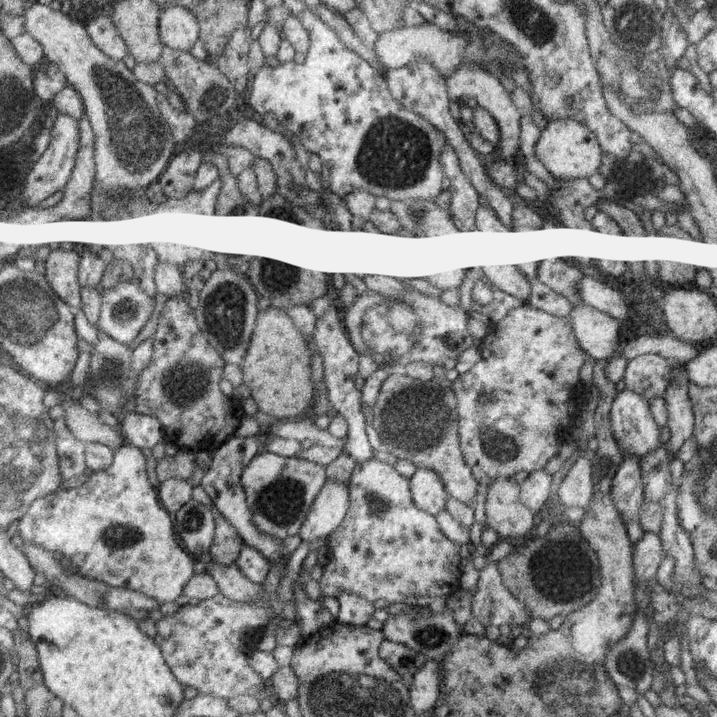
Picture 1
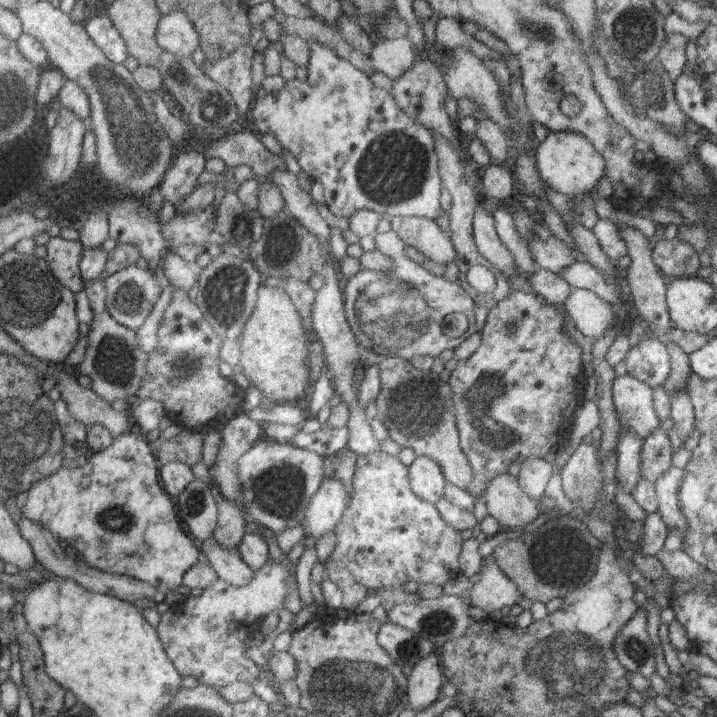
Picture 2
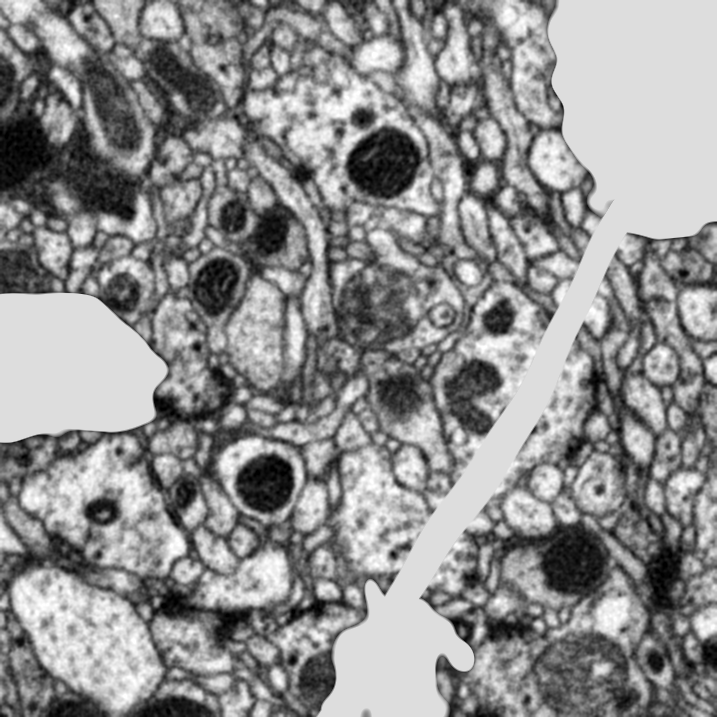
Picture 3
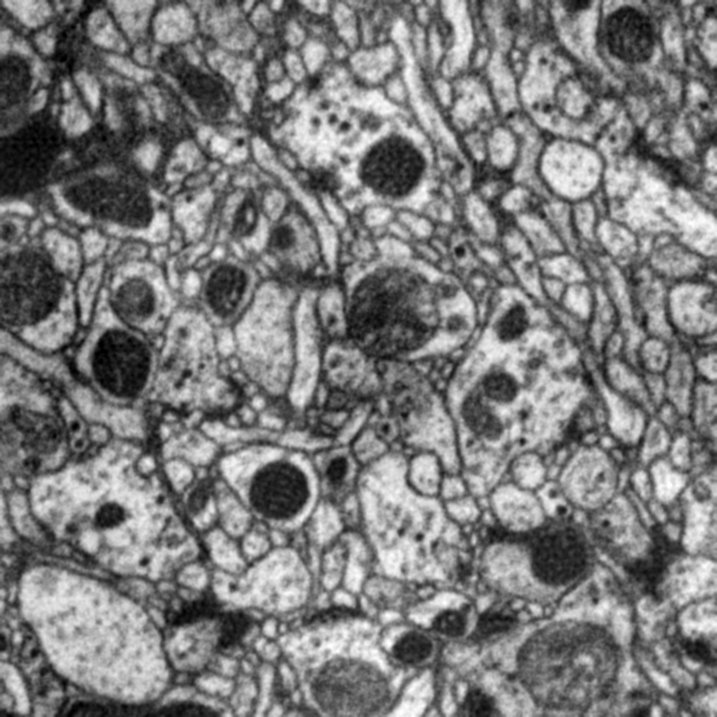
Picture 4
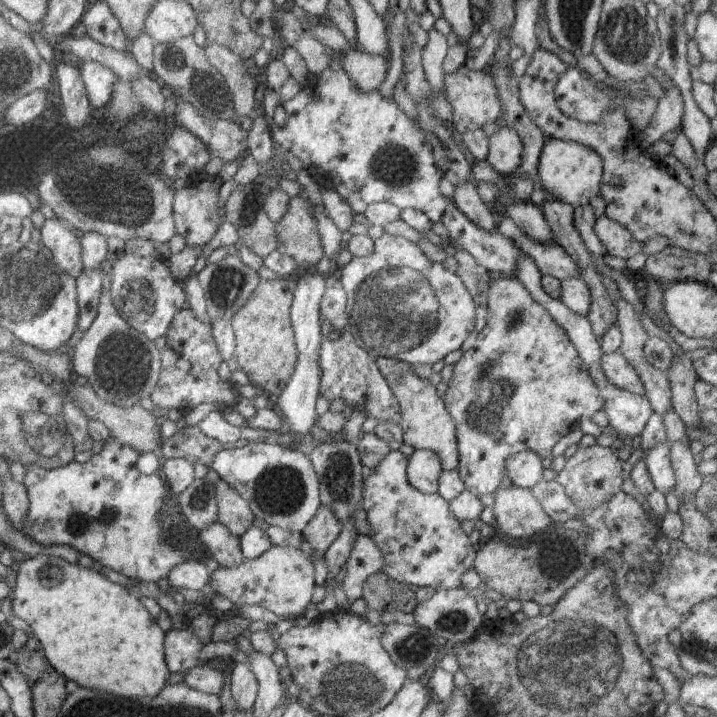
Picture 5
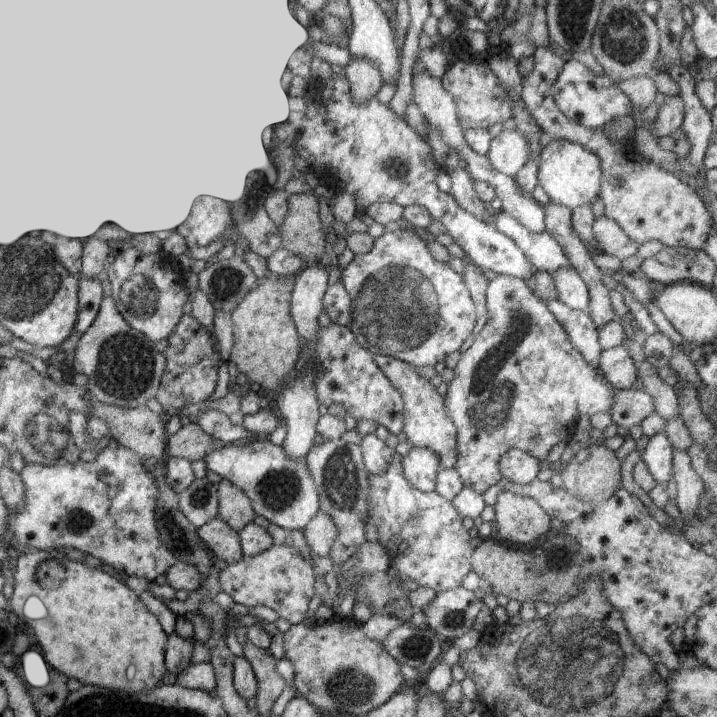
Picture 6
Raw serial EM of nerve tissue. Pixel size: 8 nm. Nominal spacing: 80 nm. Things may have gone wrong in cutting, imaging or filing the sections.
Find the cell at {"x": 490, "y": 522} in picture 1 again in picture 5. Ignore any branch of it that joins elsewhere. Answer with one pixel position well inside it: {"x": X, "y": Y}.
{"x": 518, "y": 513}

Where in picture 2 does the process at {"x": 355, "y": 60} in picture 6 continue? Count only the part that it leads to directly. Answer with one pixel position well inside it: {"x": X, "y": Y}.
{"x": 392, "y": 57}

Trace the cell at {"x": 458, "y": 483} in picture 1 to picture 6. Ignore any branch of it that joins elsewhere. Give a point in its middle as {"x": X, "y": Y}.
{"x": 429, "y": 427}

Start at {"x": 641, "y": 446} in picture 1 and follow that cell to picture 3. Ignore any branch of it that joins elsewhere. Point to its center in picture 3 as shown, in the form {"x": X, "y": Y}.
{"x": 640, "y": 395}

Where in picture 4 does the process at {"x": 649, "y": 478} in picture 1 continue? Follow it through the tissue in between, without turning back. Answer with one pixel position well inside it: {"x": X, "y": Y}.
{"x": 657, "y": 440}

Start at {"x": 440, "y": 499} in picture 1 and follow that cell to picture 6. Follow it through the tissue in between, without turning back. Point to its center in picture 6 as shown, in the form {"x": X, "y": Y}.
{"x": 420, "y": 466}

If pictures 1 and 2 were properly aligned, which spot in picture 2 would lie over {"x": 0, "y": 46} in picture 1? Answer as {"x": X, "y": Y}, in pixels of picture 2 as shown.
{"x": 0, "y": 49}

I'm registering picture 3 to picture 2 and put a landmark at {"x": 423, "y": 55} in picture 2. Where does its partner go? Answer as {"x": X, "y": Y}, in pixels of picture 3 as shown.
{"x": 418, "y": 52}

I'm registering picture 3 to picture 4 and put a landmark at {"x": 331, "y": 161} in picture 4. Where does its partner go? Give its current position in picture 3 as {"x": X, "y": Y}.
{"x": 321, "y": 155}

